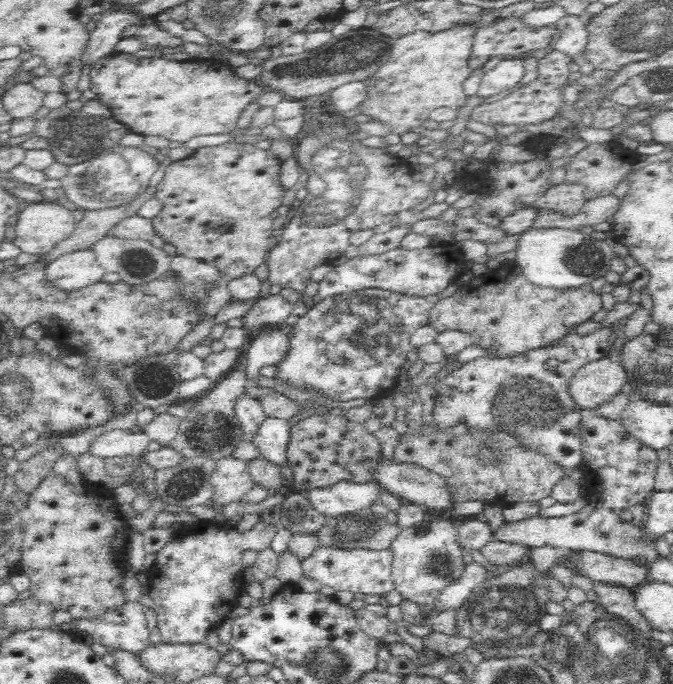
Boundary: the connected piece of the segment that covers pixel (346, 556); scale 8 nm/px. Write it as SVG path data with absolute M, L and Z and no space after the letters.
M322 546L316 548L313 554L304 558L301 562L304 577L316 580L322 587L330 587L336 592L349 591L350 593L362 593L364 595L378 595L384 598L392 590L395 590L391 578L391 566L394 553L391 549L367 550L350 549L341 550Z

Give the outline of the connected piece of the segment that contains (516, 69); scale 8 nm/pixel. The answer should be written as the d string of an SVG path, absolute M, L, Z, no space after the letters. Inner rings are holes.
M523 59L502 60L490 72L484 73L476 96L486 99L502 92L511 92L524 76Z

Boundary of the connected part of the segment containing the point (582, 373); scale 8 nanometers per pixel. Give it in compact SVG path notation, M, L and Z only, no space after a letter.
M609 357L588 362L569 382L569 393L581 411L596 409L622 390L627 382L626 369Z

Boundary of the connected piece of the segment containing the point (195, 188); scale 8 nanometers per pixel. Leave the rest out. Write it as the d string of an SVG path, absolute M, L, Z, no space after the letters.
M228 141L227 143L217 146L198 148L189 157L179 162L173 162L167 166L163 180L156 187L157 191L155 192L155 197L161 202L162 206L161 211L154 216L154 218L151 218L152 226L156 233L164 238L164 242L173 244L176 247L177 254L193 258L194 260L202 260L208 265L215 266L220 273L227 274L230 279L252 274L258 267L264 266L267 260L267 253L269 252L268 246L270 246L268 239L272 236L273 230L273 219L270 217L270 214L272 214L278 206L282 206L282 198L284 198L285 192L280 181L280 172L281 160L271 149L262 150L256 145L236 143L234 141Z

